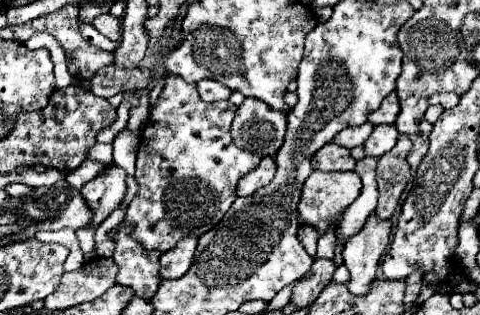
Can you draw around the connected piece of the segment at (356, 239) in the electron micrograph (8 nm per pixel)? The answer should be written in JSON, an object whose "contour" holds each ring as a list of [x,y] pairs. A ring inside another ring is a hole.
{"contour":[[[371,215],[365,227],[347,241],[343,259],[351,273],[347,289],[353,295],[369,293],[369,285],[377,279],[377,265],[381,261],[381,255],[389,245],[389,235],[391,221],[381,221]]]}

